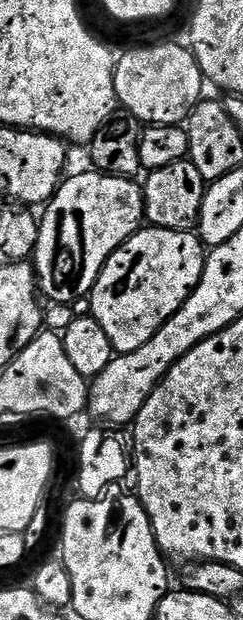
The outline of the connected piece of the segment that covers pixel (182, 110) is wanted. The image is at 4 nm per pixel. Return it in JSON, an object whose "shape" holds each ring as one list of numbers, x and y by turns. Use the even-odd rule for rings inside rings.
{"shape":[[186,45,139,46,118,55,115,63,115,96,118,105,141,124,178,126,186,123,195,107,204,101,205,79,195,55]]}

